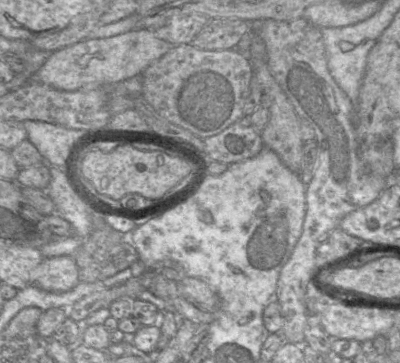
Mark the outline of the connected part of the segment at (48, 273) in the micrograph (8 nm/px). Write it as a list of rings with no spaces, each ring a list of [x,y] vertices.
[[[73,256],[44,258],[33,272],[33,284],[50,292],[66,292],[79,283],[79,270]]]

